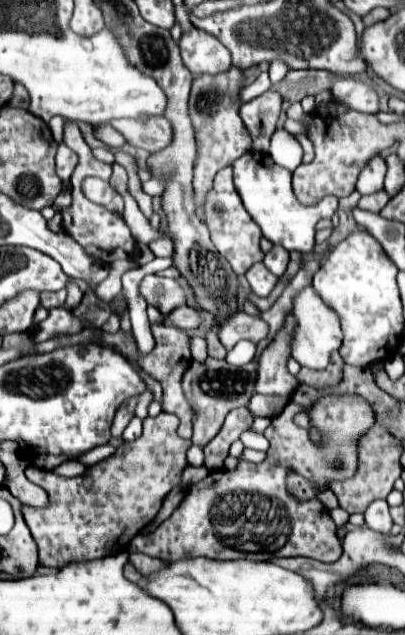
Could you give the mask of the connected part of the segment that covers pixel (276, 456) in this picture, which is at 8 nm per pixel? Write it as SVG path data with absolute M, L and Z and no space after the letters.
M326 396L320 398L310 410L312 426L322 434L322 442L314 444L308 436L308 430L294 424L294 416L302 412L302 406L290 402L278 416L272 418L272 424L264 430L264 436L270 442L266 452L266 460L260 464L238 462L234 470L212 470L204 480L192 484L182 498L180 506L172 512L168 520L164 520L154 532L134 536L130 542L130 552L144 552L148 556L156 556L164 562L176 562L182 558L212 558L212 560L272 560L272 558L288 558L288 556L306 556L320 562L336 562L342 556L342 542L336 536L336 526L328 516L328 510L322 506L318 498L300 502L292 498L286 490L286 472L296 470L304 478L320 478L320 492L328 488L332 480L346 480L358 468L358 438L372 426L374 418L370 406L358 396Z

